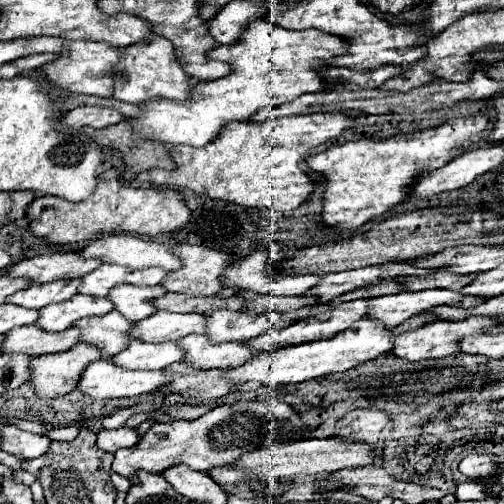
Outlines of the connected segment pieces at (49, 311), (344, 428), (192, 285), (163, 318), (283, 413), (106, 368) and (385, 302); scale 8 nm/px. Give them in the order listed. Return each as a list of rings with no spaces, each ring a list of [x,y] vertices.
[[[76,295],[76,297],[68,299],[66,303],[56,303],[56,305],[44,307],[40,311],[40,321],[36,321],[36,325],[40,325],[46,331],[64,331],[64,329],[72,327],[76,321],[80,321],[82,317],[104,315],[112,309],[114,309],[114,305],[108,297]]]
[[[354,409],[348,411],[342,419],[338,419],[334,435],[338,437],[350,437],[356,441],[368,441],[370,445],[378,443],[378,435],[382,427],[390,421],[390,415],[382,409]]]
[[[176,245],[176,253],[184,261],[182,269],[172,271],[164,287],[174,293],[188,295],[216,295],[224,289],[222,273],[234,263],[232,255],[220,249],[210,249],[204,245]]]
[[[158,311],[152,317],[136,323],[136,339],[164,343],[182,339],[188,333],[206,333],[208,315],[202,313],[170,313]]]
[[[238,401],[232,405],[220,405],[194,421],[154,423],[150,431],[134,447],[114,453],[112,469],[126,479],[134,481],[134,473],[144,469],[148,473],[162,473],[164,469],[184,463],[194,471],[206,471],[214,465],[228,465],[242,453],[268,447],[272,443],[284,443],[298,439],[304,433],[302,415],[294,413],[294,407],[278,401]]]
[[[94,361],[80,377],[78,389],[94,399],[108,397],[134,397],[152,393],[168,385],[170,375],[164,369],[156,371],[132,371],[110,361]]]
[[[424,289],[424,291],[402,291],[396,295],[378,297],[376,305],[372,305],[370,317],[384,321],[384,325],[392,327],[404,321],[408,315],[416,315],[420,311],[434,309],[438,305],[456,305],[456,307],[476,307],[484,303],[480,295],[462,295],[450,289]]]

